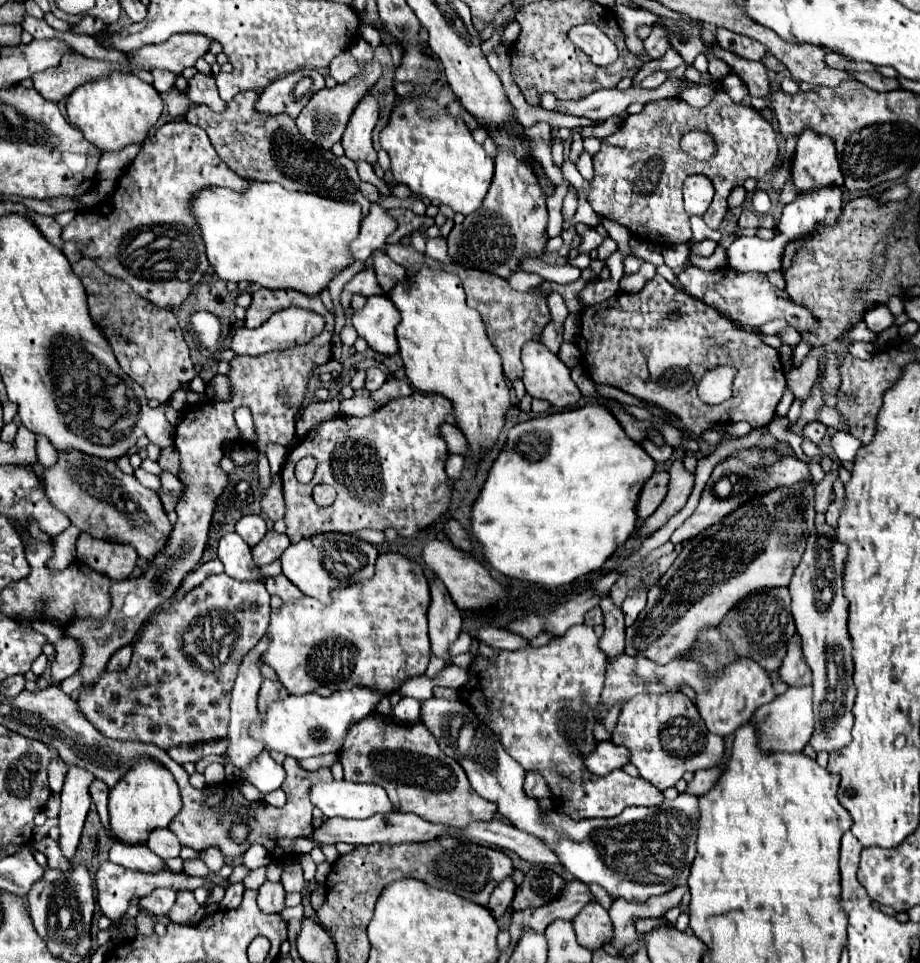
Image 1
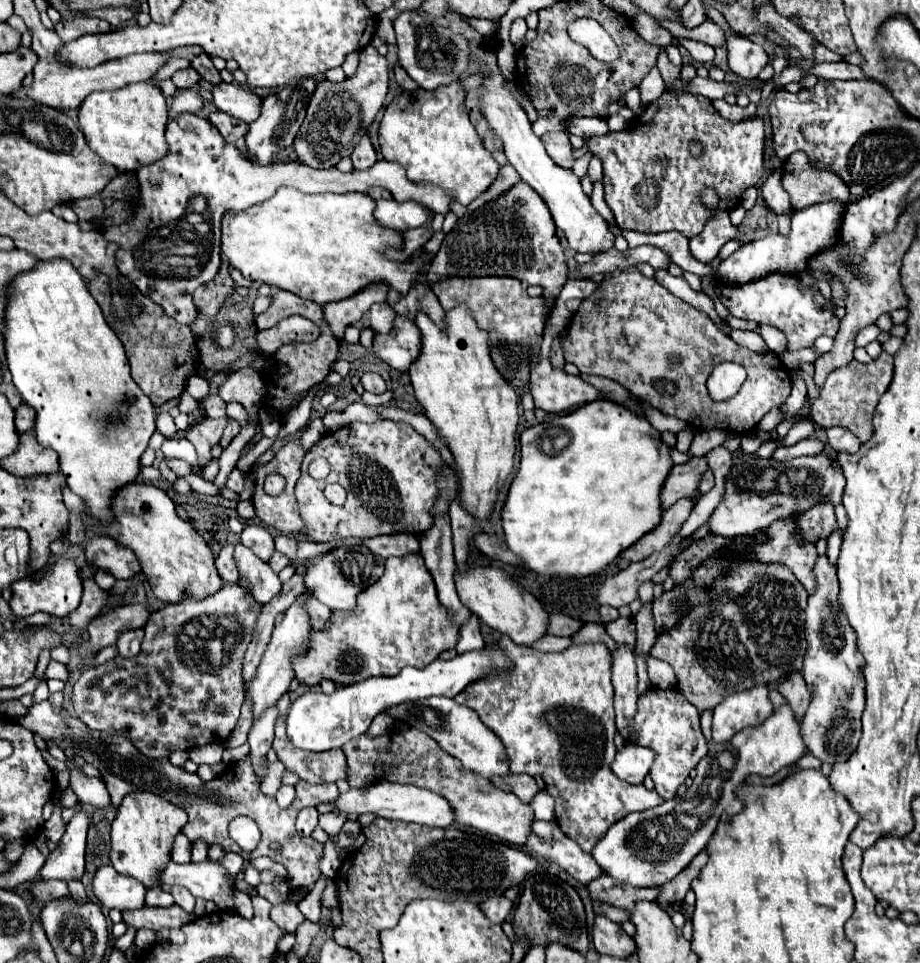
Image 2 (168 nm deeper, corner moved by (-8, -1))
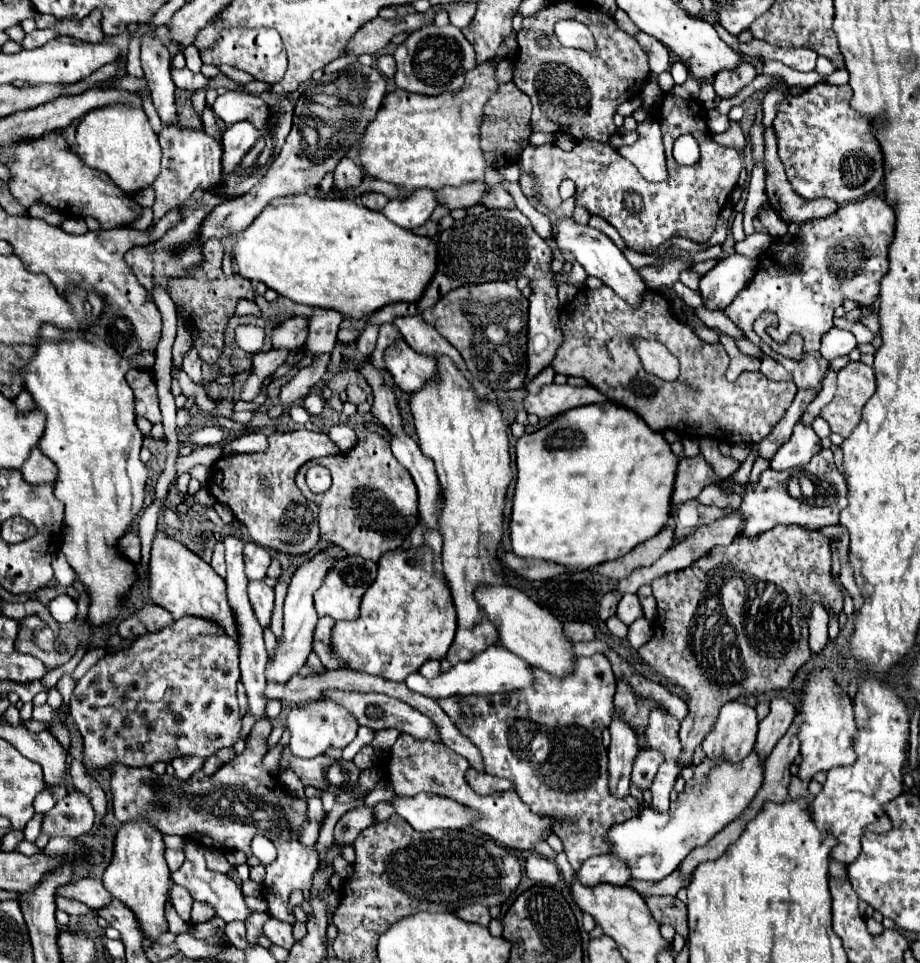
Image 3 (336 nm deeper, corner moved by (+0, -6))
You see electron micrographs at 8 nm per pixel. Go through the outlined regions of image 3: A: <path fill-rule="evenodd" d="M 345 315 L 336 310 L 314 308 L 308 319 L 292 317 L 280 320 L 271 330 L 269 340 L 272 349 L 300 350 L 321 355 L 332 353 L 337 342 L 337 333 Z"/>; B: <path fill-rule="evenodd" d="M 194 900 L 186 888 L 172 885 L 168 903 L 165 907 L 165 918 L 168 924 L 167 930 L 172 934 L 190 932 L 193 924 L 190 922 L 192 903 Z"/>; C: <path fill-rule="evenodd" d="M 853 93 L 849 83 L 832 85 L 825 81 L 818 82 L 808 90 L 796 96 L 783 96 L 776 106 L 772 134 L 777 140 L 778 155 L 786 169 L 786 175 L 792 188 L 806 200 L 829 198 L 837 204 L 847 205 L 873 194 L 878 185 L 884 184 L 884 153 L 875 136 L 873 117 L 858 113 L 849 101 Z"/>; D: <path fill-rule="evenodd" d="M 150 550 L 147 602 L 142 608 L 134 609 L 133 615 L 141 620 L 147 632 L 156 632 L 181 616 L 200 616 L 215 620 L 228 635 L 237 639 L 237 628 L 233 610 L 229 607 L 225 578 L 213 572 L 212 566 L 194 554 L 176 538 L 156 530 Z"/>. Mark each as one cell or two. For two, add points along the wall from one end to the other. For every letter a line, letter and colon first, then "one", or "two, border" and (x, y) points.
A: two, border (307, 319), (307, 336), (304, 348)
B: two, border (168, 901), (183, 919), (189, 921)
C: one
D: two, border (147, 601), (160, 605), (173, 618)

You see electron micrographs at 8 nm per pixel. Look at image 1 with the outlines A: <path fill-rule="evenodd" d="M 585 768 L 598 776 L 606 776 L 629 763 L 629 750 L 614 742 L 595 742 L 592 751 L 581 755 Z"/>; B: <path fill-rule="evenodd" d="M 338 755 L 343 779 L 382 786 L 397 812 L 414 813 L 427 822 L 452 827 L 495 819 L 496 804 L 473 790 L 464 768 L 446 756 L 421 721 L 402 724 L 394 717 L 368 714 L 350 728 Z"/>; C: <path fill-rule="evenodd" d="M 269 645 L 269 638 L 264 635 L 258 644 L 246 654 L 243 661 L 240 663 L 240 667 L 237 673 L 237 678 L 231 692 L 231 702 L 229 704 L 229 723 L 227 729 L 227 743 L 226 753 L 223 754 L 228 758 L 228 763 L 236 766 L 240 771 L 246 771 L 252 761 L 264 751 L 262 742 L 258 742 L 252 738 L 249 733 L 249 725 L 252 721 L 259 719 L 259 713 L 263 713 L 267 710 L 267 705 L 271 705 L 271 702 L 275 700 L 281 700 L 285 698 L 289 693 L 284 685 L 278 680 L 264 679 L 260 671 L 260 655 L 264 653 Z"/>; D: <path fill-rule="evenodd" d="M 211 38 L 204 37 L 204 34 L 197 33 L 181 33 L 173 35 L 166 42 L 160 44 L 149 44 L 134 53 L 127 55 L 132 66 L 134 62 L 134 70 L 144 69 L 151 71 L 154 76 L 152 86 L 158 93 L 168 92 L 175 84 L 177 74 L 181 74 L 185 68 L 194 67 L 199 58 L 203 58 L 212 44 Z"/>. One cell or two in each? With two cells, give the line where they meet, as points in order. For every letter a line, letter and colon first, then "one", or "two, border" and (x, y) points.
A: one
B: one
C: two, border (265, 679), (261, 682), (256, 696), (256, 706), (259, 712)
D: two, border (150, 70), (152, 68), (162, 68), (176, 74)

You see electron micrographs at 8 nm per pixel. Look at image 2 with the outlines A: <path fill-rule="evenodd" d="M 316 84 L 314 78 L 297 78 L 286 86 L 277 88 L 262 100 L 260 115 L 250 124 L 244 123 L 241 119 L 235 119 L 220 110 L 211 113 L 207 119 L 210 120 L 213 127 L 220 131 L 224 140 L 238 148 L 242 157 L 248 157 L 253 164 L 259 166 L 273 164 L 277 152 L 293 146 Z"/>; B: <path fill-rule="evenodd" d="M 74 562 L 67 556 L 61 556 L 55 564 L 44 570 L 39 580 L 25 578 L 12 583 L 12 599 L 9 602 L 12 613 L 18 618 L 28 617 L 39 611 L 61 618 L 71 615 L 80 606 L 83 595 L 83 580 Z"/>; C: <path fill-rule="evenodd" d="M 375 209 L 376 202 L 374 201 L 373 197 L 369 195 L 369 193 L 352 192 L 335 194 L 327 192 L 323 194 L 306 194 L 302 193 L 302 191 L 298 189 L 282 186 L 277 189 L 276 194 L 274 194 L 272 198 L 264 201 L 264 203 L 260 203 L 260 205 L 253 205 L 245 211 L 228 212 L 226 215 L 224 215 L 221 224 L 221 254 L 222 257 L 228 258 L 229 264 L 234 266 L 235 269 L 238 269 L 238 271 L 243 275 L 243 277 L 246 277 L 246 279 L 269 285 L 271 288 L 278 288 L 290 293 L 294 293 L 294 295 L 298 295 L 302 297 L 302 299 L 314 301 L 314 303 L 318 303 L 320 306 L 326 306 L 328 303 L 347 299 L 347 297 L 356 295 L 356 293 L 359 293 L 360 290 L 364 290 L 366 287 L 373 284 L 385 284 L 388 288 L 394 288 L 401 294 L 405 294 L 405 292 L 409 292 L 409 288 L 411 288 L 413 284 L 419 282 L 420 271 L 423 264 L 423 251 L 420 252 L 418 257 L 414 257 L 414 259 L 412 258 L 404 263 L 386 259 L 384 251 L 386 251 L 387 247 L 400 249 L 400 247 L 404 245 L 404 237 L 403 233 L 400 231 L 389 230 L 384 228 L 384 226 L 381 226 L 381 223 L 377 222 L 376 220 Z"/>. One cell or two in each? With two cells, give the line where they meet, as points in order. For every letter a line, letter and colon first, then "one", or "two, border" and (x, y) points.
A: two, border (248, 124), (244, 136), (244, 150), (248, 156)
B: one
C: one

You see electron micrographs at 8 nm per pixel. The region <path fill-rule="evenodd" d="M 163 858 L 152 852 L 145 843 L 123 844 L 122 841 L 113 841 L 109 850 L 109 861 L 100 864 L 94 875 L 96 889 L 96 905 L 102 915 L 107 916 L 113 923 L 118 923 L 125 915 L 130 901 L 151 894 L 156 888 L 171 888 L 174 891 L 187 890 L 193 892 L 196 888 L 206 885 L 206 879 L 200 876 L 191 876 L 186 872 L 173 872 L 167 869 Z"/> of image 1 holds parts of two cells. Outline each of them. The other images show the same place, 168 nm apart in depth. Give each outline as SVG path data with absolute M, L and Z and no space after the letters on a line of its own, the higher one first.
M113 841L109 850L109 861L136 872L156 873L165 870L167 866L162 860L145 843L123 844L122 841Z
M104 861L100 864L97 872L94 875L94 883L96 889L96 905L102 915L107 916L113 923L118 923L122 916L125 915L130 901L135 898L142 898L151 894L156 888L171 888L174 891L187 890L193 892L196 888L201 888L206 885L206 879L200 876L191 876L186 872L173 872L170 869L165 869L156 873L143 873L133 870L127 870L123 866L114 864L112 861Z

